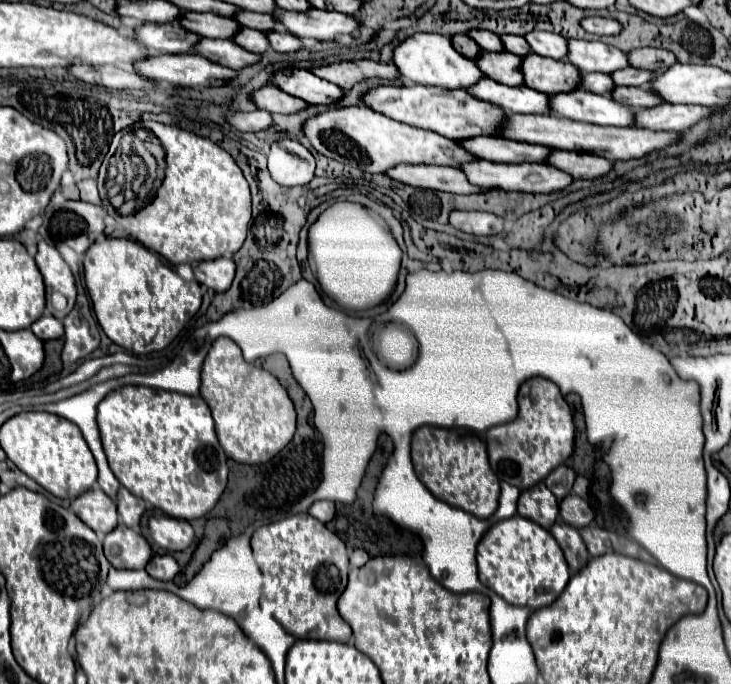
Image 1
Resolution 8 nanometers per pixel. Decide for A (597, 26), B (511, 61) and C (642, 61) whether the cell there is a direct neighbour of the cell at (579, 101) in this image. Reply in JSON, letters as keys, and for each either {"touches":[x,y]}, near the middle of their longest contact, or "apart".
{"A":"apart","B":"apart","C":"apart"}

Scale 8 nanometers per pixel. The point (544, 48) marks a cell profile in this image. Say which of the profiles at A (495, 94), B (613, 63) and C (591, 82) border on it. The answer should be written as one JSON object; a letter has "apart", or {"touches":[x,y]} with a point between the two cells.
{"A":"apart","B":{"touches":[566,48]},"C":"apart"}

